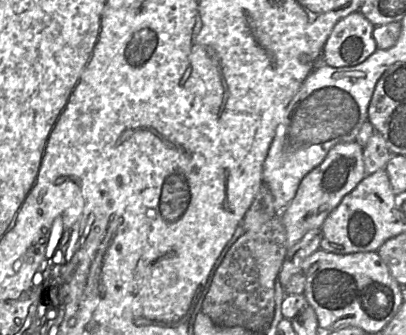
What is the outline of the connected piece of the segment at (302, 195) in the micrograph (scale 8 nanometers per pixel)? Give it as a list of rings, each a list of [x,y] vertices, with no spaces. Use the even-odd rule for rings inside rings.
[[[356,141],[333,146],[325,159],[305,175],[292,201],[283,211],[280,211],[288,249],[308,231],[320,229],[327,216],[340,204],[343,197],[351,192],[365,176],[363,148]]]

